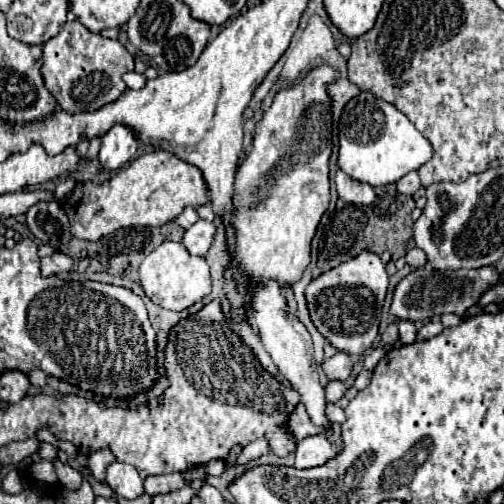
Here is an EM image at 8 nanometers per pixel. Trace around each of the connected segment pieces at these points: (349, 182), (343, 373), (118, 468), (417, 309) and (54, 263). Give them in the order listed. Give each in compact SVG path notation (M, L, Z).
M344 171L336 173L336 189L338 189L338 197L344 199L346 203L354 203L354 205L370 205L376 197L374 189L366 183L360 183L356 179L352 179L350 175L346 175Z
M338 351L334 357L324 359L322 367L324 367L324 373L326 373L328 379L340 379L340 381L346 381L346 379L350 377L350 373L352 373L354 363L352 363L352 359L350 359L348 353Z
M126 463L108 465L106 483L114 493L118 493L124 499L136 499L144 495L144 481L140 479L138 471Z
M420 267L398 283L390 313L406 321L428 321L430 317L438 317L442 313L456 313L458 317L462 317L466 309L470 309L480 299L480 295L498 281L500 273L494 267L458 269L458 271L446 269L442 273L434 271L432 267Z
M54 253L50 257L42 257L40 259L42 277L50 277L50 275L58 275L58 273L70 271L70 267L72 267L72 261L64 253Z

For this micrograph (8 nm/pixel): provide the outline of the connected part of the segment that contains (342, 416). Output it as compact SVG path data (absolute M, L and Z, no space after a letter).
M326 403L326 417L330 419L330 423L344 423L346 421L346 413L342 407L338 407L336 403Z

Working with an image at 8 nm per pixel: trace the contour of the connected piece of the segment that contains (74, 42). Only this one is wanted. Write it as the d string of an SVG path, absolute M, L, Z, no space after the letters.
M78 19L66 23L62 33L44 43L42 75L46 89L68 113L96 111L116 101L126 91L122 75L132 69L134 69L134 57L116 39L104 39L88 31Z

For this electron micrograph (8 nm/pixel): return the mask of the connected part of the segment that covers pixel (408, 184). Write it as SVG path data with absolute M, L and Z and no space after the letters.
M418 171L408 173L406 177L402 177L402 181L398 181L398 183L396 183L396 187L398 187L398 191L400 191L400 193L404 193L404 195L416 195L416 193L418 193L418 189L422 187L420 177L418 177Z

